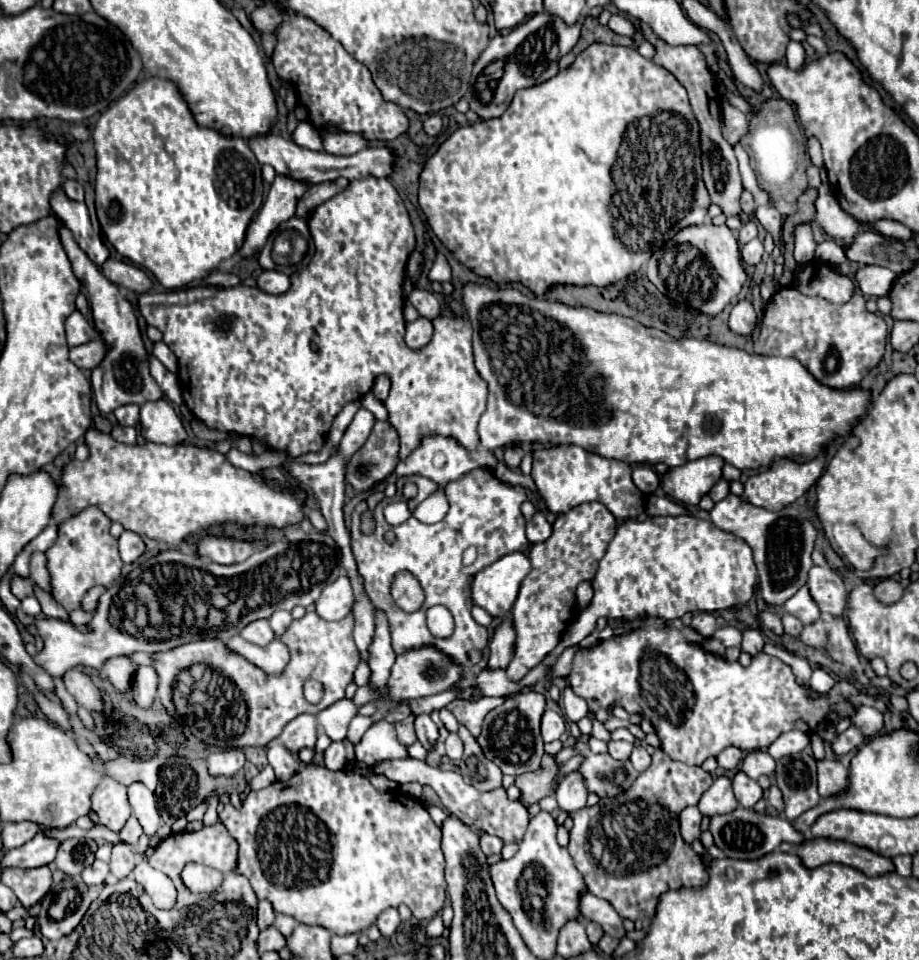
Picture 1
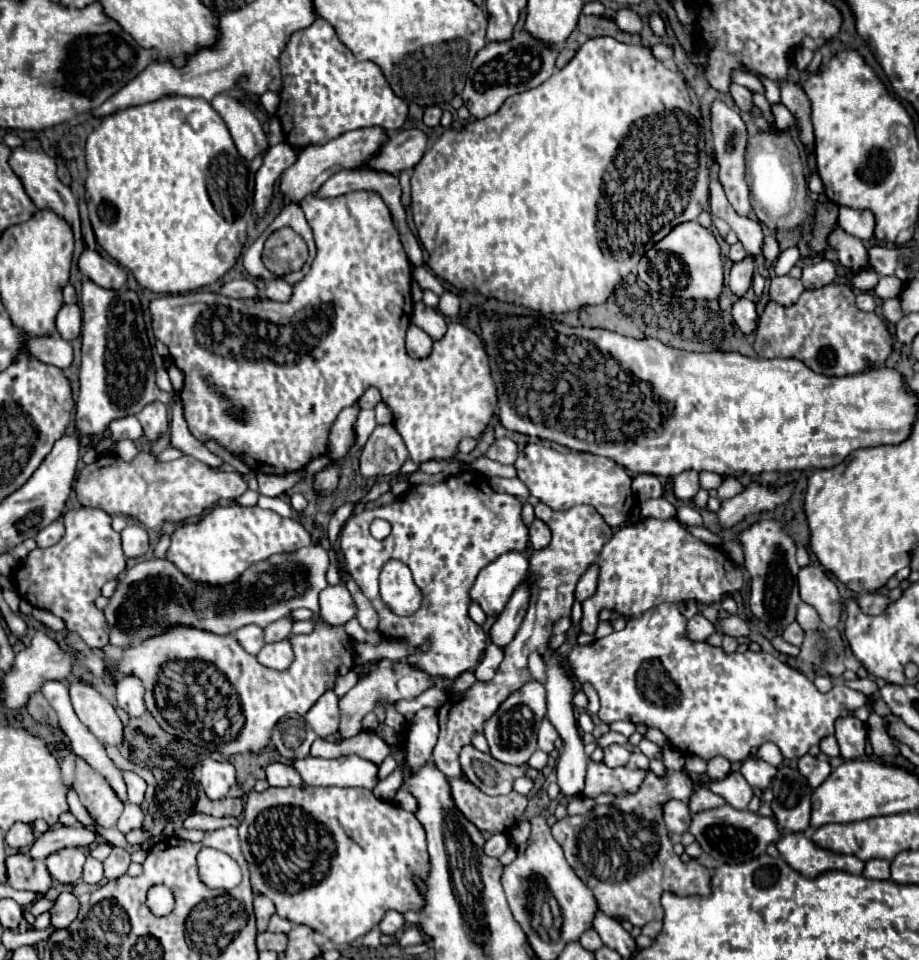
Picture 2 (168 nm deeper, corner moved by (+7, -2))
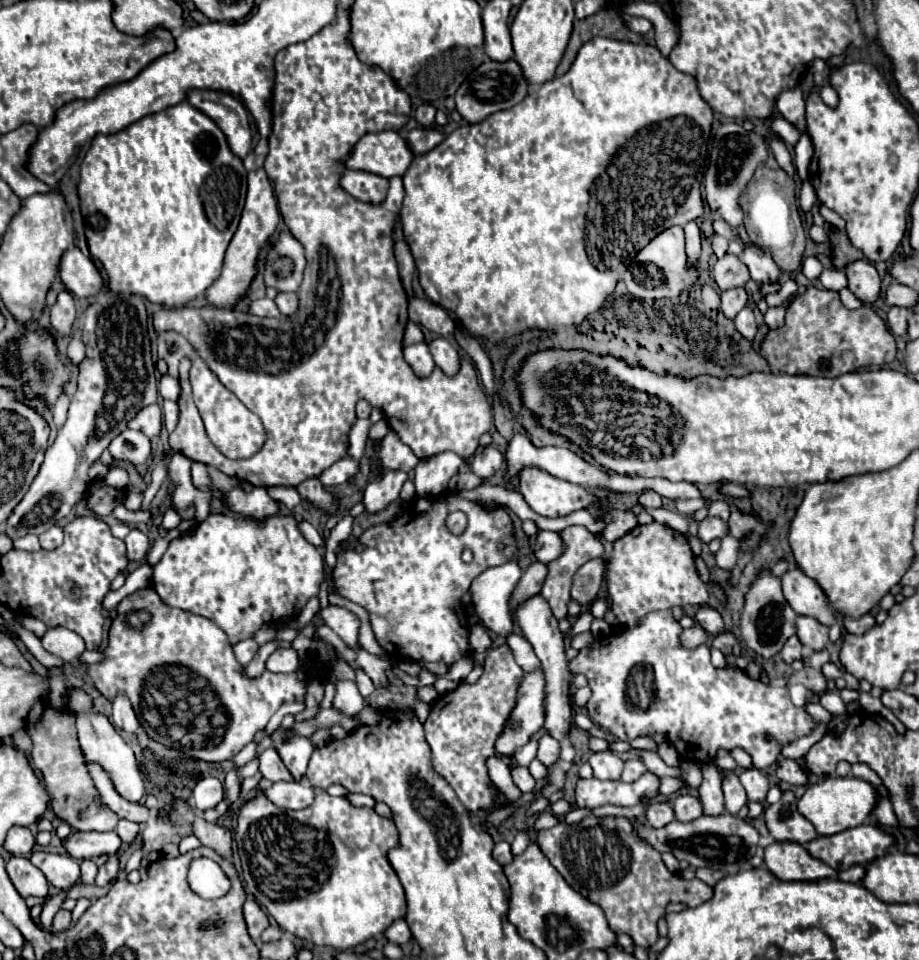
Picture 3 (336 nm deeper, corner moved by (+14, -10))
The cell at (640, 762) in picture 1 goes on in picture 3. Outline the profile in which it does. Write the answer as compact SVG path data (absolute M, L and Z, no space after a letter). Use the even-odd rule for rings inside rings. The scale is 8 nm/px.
M628 759L628 761L624 763L622 779L624 779L626 783L632 783L632 781L640 779L642 773L646 773L646 765L644 765L644 761L642 761L642 759Z

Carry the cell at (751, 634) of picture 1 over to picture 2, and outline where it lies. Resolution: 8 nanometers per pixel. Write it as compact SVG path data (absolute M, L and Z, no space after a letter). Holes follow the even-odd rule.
M737 615L719 621L719 625L721 625L721 631L725 635L731 635L731 637L749 637L749 625L741 617L737 617Z

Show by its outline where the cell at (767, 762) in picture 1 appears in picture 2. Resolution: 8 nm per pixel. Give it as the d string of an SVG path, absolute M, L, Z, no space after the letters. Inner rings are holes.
M747 757L739 769L743 773L743 777L747 779L747 783L751 787L759 787L759 789L767 789L771 779L775 777L777 769L769 763L765 763L759 757Z

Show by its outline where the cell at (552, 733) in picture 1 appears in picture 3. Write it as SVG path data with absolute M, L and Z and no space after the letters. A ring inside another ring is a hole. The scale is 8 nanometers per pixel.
M544 735L544 737L540 739L538 755L536 755L536 757L538 757L538 761L544 763L546 767L554 765L554 763L558 761L558 757L560 757L560 743L558 743L554 737Z

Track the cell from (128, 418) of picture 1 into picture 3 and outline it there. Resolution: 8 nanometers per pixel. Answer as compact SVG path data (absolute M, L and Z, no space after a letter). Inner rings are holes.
M126 429L112 439L108 451L116 461L130 461L132 465L140 465L150 457L152 447L150 439L144 433Z

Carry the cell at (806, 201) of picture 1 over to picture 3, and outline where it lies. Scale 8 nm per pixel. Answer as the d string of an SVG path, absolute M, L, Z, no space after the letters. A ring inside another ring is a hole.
M828 223L824 225L828 235L830 235L830 243L832 243L832 249L834 249L834 267L836 269L844 269L848 263L854 263L858 259L866 259L864 253L860 253L846 237L846 233L840 233L838 229L830 227Z

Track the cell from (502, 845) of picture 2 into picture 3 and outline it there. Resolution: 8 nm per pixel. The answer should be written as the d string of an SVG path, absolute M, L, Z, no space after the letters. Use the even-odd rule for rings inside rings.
M506 841L496 843L496 847L494 847L494 859L496 859L500 865L512 863L514 855L512 855L512 851L510 851L510 843L506 843Z

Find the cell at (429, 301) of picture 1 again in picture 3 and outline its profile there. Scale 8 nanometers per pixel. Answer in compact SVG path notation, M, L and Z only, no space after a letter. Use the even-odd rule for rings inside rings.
M438 337L436 341L430 343L430 353L436 361L436 365L446 373L446 375L456 375L460 371L460 351L456 343L450 343L444 337Z

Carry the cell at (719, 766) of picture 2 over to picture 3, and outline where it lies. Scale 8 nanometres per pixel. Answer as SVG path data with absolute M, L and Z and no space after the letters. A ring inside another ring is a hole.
M712 763L702 771L702 775L704 775L704 781L702 781L698 793L700 793L700 803L702 803L702 809L704 809L704 815L722 815L722 813L726 813L722 787L720 787L722 777L720 777L718 767Z

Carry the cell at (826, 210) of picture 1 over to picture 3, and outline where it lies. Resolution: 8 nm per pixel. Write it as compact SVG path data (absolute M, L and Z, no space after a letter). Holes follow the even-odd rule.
M854 261L846 267L848 275L848 289L862 301L874 303L880 297L880 277L872 263L868 261Z

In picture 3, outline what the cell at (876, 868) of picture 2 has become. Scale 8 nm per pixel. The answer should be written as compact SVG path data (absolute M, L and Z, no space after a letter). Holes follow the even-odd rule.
M852 865L850 869L838 871L838 879L840 879L840 881L858 883L858 881L862 881L862 877L864 877L864 867L860 867L860 865Z

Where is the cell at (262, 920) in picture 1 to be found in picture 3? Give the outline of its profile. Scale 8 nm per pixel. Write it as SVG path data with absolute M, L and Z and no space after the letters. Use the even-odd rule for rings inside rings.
M246 899L244 903L244 921L248 927L248 935L256 943L260 943L260 933L268 927L268 915L254 899Z

